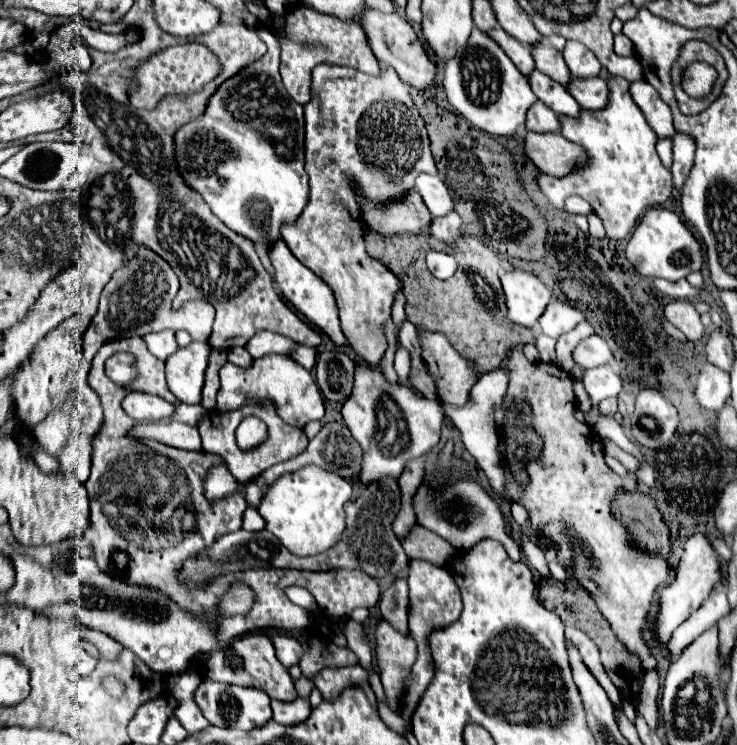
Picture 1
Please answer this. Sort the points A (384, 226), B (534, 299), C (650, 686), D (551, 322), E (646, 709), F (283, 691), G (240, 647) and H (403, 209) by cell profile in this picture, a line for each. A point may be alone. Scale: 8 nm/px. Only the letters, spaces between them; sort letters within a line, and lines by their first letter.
A H
B
C E
D
F G

